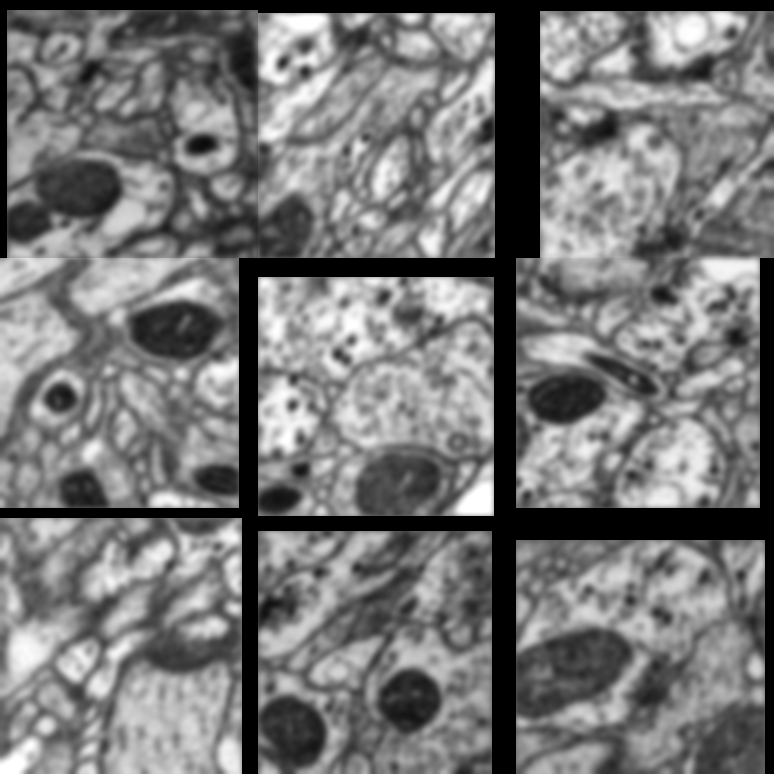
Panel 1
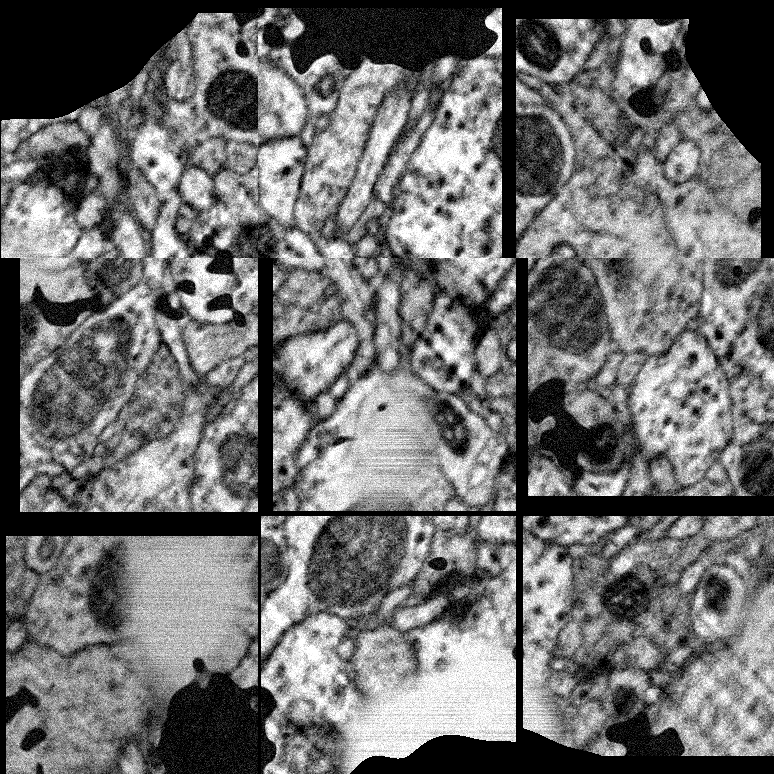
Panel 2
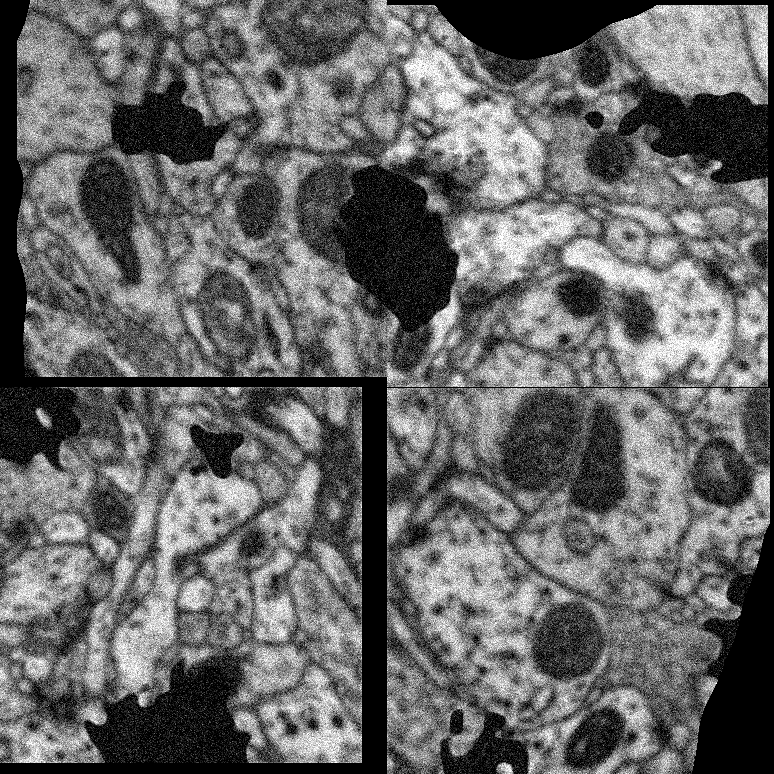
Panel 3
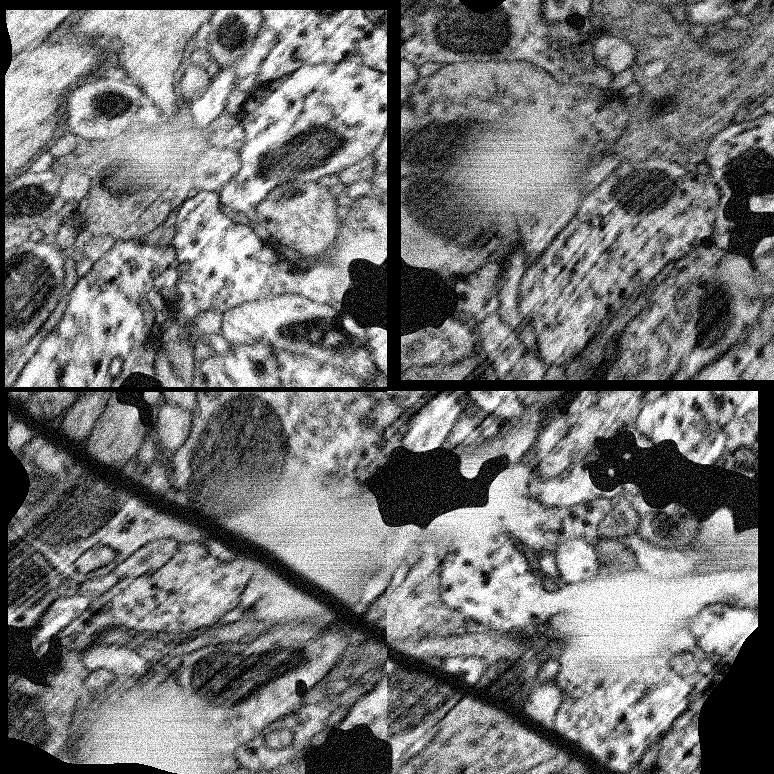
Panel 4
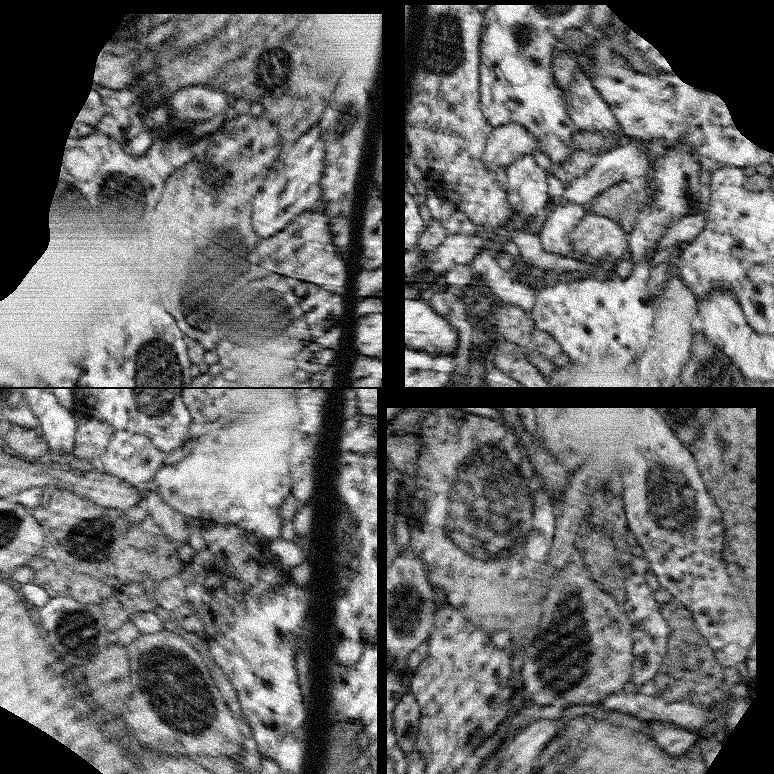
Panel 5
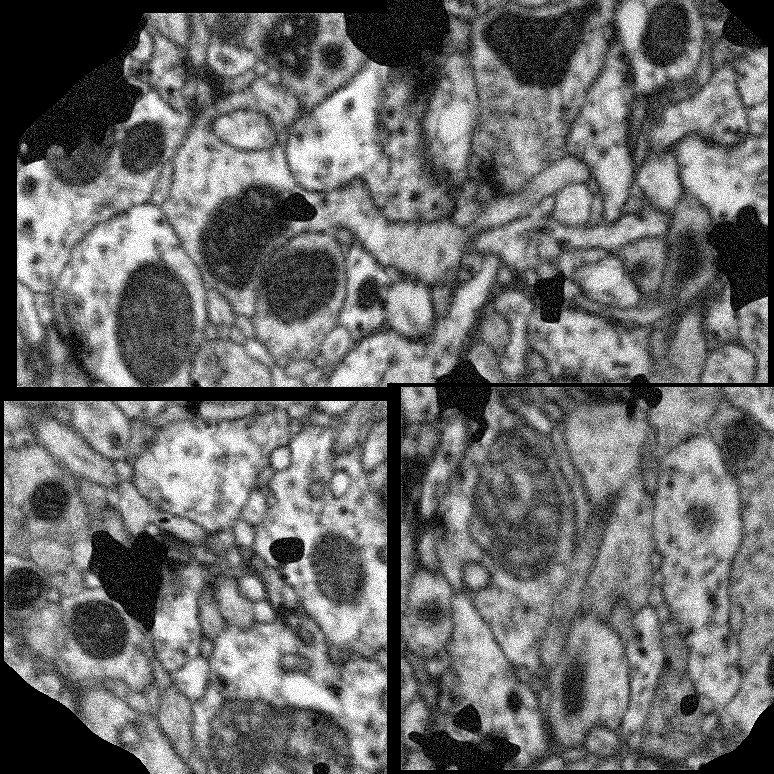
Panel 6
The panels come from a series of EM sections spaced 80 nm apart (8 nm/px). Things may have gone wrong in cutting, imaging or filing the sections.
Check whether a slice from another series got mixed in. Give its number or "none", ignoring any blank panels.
none

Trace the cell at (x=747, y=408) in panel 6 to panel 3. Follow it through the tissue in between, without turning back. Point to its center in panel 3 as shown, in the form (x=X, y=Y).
(x=65, y=527)

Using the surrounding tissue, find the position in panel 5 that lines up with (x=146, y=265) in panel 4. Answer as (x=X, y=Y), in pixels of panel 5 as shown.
(x=210, y=556)

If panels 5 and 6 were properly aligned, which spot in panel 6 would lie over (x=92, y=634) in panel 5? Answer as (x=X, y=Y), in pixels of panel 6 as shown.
(x=37, y=589)

